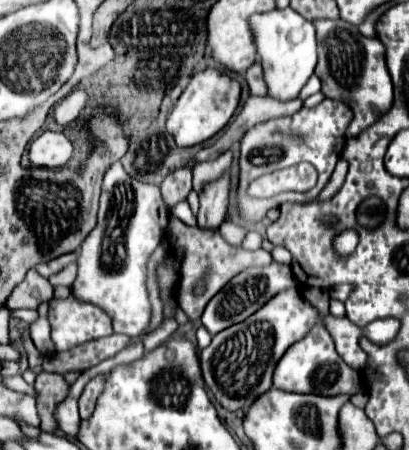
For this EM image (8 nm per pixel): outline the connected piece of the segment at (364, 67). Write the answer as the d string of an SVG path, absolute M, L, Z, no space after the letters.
M313 20L317 30L317 54L319 62L315 74L319 76L327 98L343 100L353 108L353 120L347 128L347 136L359 136L359 132L377 122L393 104L393 84L385 64L385 48L377 38L363 36L357 26L345 24L345 20Z

